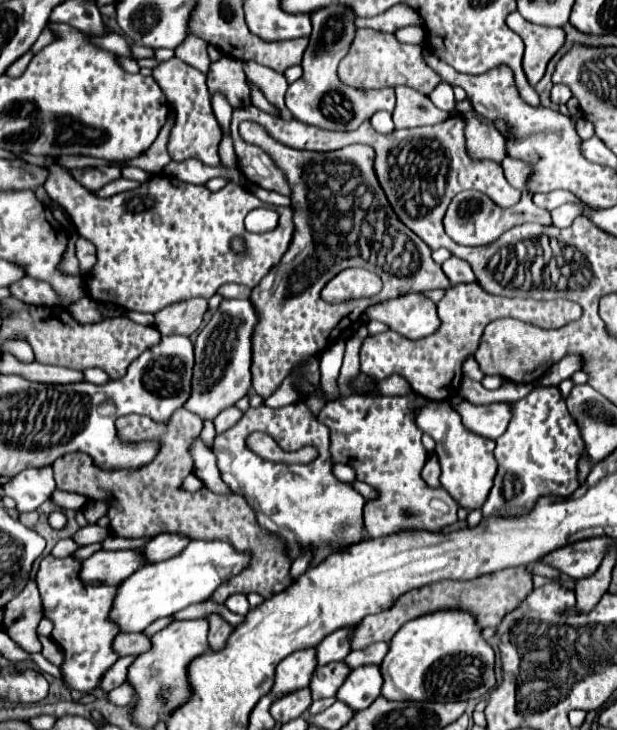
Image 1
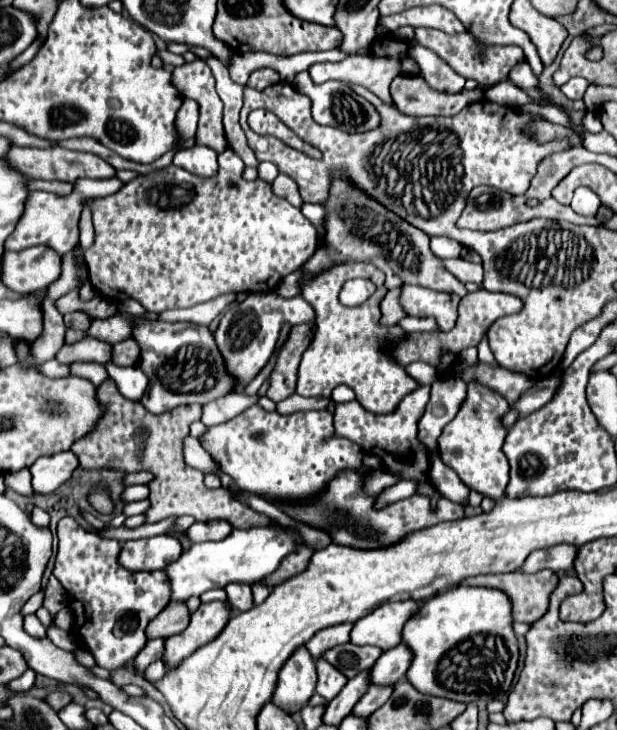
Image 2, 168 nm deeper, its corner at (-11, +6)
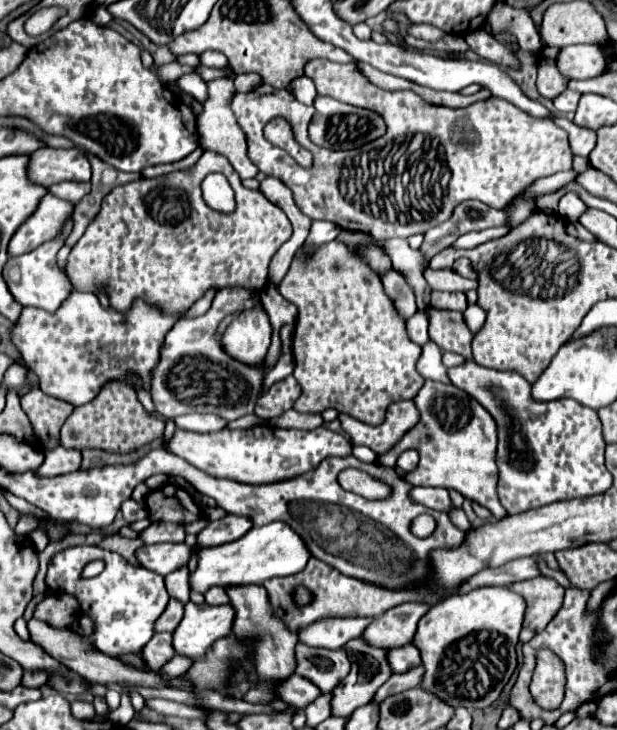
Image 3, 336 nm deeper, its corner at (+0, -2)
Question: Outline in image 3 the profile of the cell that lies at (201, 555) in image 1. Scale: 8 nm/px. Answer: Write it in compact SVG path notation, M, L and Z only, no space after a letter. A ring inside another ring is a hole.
M271 522L265 526L251 528L237 542L203 548L199 552L197 570L191 574L189 584L195 590L199 590L201 594L207 588L211 588L213 584L223 586L223 588L229 584L263 584L269 578L291 576L295 572L301 572L301 568L305 568L309 558L311 558L309 548L305 546L303 538L289 524Z

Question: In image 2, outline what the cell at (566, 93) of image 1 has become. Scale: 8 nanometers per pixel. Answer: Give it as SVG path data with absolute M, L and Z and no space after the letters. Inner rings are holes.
M570 78L566 84L560 86L560 90L562 90L570 100L582 98L584 92L586 92L586 88L588 88L588 82L586 82L584 78Z

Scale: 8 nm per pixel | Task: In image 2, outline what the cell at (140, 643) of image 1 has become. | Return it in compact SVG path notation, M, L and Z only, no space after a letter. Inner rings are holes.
M168 604L148 626L146 626L146 638L168 638L178 632L182 632L188 626L190 614L186 604Z

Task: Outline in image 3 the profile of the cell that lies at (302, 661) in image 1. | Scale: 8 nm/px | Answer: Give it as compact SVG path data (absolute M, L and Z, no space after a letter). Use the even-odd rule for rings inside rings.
M325 618L317 620L317 624L309 624L309 628L301 628L299 640L303 644L321 646L321 648L343 648L351 638L361 636L361 632L369 626L373 618Z

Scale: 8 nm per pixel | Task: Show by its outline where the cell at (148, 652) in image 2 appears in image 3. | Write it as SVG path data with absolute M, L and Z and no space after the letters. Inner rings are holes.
M163 632L163 634L155 634L153 640L149 640L149 644L145 644L143 656L145 656L145 660L149 660L149 664L153 664L153 668L161 668L165 662L169 662L175 656L171 638L173 638L173 634Z

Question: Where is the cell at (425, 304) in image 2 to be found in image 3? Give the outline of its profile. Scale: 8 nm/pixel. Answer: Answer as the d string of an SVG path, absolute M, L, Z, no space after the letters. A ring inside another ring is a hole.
M429 310L429 338L441 348L461 354L465 360L471 360L471 340L473 334L467 328L463 314L447 310Z

